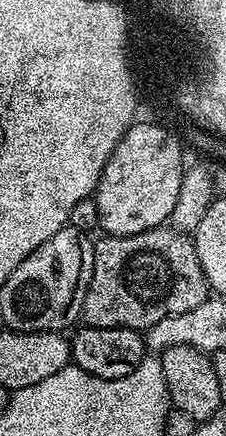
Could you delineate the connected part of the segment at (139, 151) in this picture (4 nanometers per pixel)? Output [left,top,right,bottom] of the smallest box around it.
[93,121,185,235]

